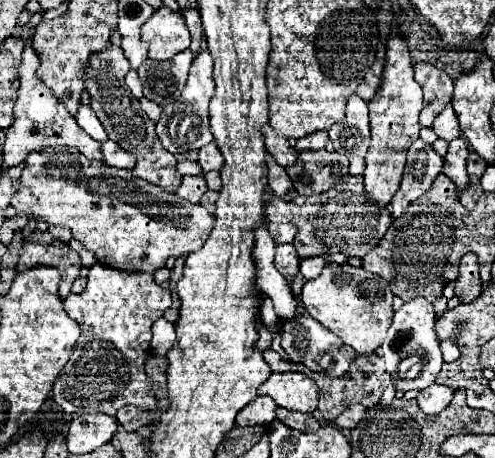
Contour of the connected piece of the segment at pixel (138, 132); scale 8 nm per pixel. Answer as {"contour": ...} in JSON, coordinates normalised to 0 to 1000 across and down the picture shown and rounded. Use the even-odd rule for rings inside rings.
{"contour":[[[222,100],[222,109],[186,118],[186,127],[178,127],[178,157],[170,162],[170,183],[182,205],[182,231],[214,279],[222,306],[234,306],[242,319],[259,319],[259,328],[279,345],[275,362],[267,367],[267,380],[275,389],[291,389],[295,397],[323,406],[335,419],[356,419],[368,397],[368,384],[356,371],[356,345],[339,328],[331,328],[319,306],[311,266],[299,258],[299,249],[283,236],[283,223],[259,197],[251,179],[259,153],[263,140],[251,127],[242,100]]]}

